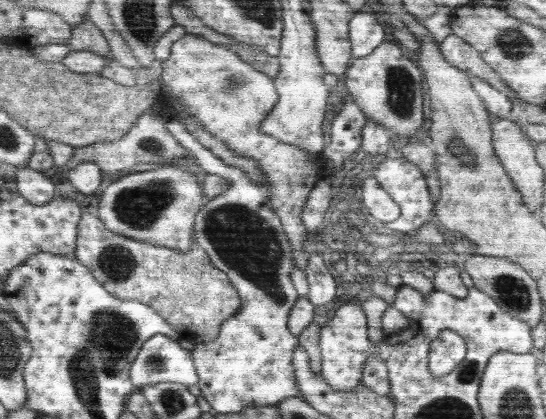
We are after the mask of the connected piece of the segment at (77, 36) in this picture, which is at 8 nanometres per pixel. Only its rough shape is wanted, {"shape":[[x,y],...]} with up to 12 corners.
{"shape":[[88,16],[73,27],[72,51],[111,52],[102,31]]}

